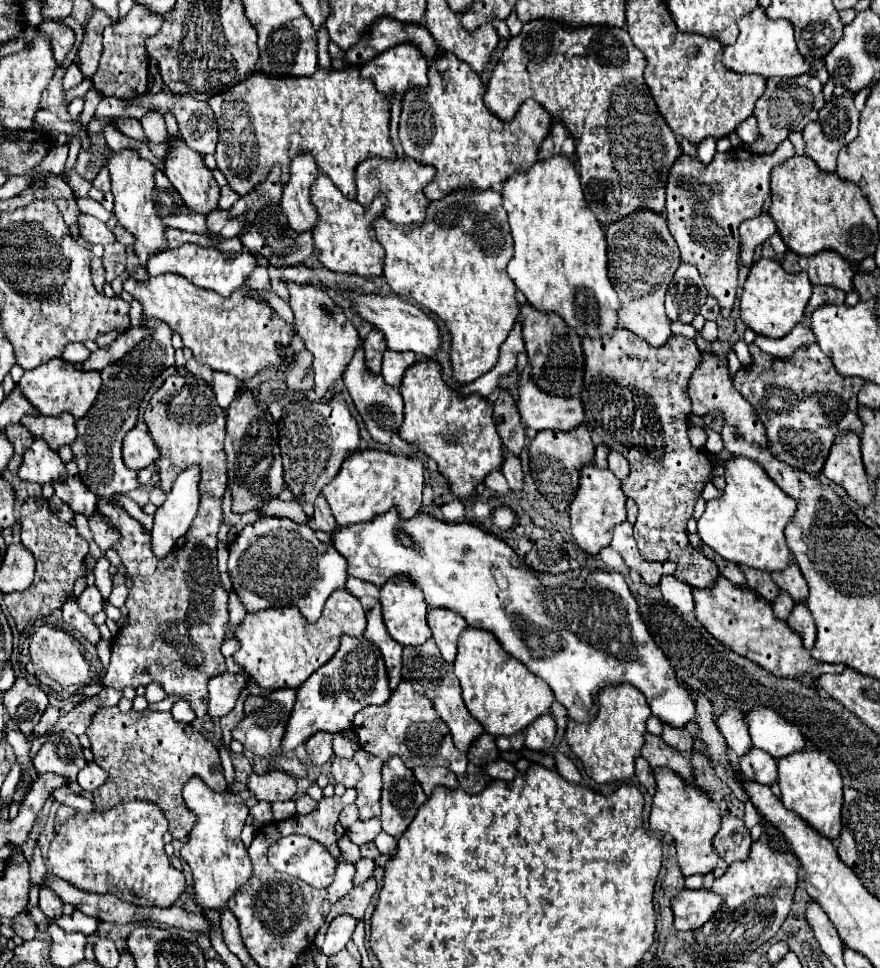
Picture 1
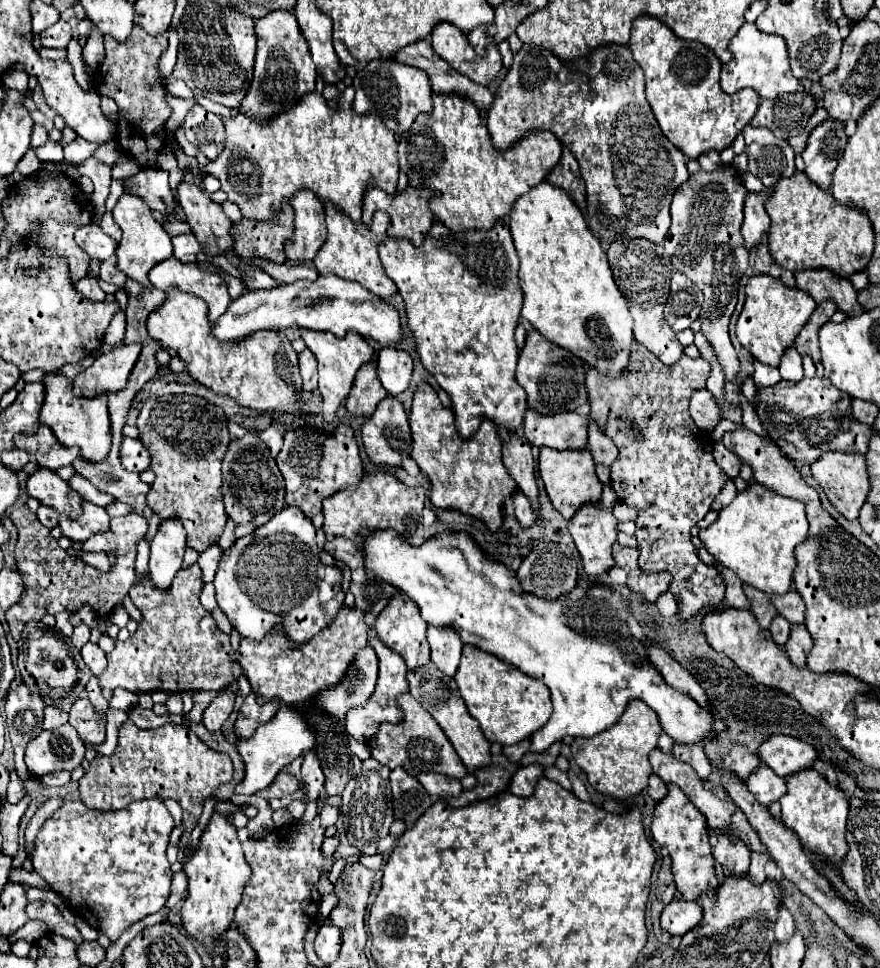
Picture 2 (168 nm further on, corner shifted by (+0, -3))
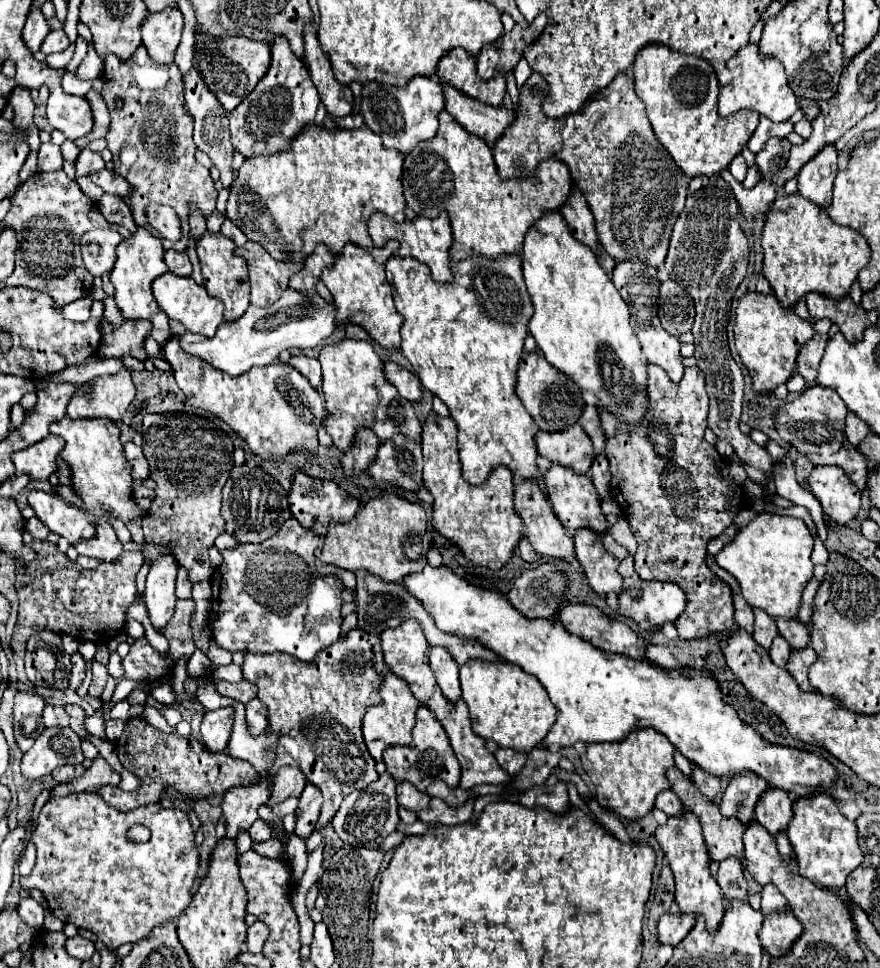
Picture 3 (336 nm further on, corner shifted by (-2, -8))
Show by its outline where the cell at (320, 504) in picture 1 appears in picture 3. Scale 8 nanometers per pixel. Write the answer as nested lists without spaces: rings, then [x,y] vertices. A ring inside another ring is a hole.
[[[358,570],[356,580],[358,580],[358,584],[356,584],[358,628],[366,630],[368,634],[380,634],[380,632],[386,630],[386,628],[398,626],[398,624],[402,624],[404,620],[414,618],[414,620],[420,622],[420,626],[422,626],[422,630],[424,630],[424,634],[426,634],[428,644],[432,644],[432,646],[436,646],[436,644],[438,644],[438,646],[444,646],[444,648],[454,656],[454,660],[456,660],[460,666],[466,664],[466,660],[470,660],[470,658],[482,658],[482,660],[490,660],[490,662],[500,660],[496,654],[488,652],[484,646],[480,646],[480,644],[474,642],[474,640],[472,640],[472,642],[462,642],[462,640],[458,640],[456,636],[438,632],[438,630],[434,628],[434,622],[432,622],[430,616],[426,614],[424,606],[422,606],[414,596],[410,596],[410,592],[408,592],[402,584],[398,584],[398,582],[384,582],[382,578],[378,578],[378,576],[374,576],[374,574],[366,572],[366,570]]]

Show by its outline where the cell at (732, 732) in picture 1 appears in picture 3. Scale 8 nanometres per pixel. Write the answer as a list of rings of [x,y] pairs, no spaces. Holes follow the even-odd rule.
[[[742,772],[734,776],[722,796],[720,812],[724,816],[738,818],[742,824],[748,824],[750,820],[754,820],[754,806],[766,786],[766,780],[762,780],[754,772]]]

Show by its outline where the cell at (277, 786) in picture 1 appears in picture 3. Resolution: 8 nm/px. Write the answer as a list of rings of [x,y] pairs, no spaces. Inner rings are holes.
[[[280,768],[278,774],[274,776],[272,796],[266,802],[266,806],[274,806],[278,802],[284,802],[290,796],[298,798],[302,794],[304,786],[306,786],[306,778],[300,768]]]

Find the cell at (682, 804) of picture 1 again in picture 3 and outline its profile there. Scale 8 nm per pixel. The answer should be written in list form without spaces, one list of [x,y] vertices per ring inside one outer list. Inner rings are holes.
[[[682,810],[678,816],[670,816],[664,826],[656,830],[656,840],[662,846],[668,864],[674,872],[676,880],[676,902],[680,912],[702,914],[706,918],[706,928],[714,932],[722,920],[724,906],[722,906],[722,892],[718,888],[716,878],[710,874],[710,854],[706,852],[706,844],[702,840],[702,826],[694,812]]]

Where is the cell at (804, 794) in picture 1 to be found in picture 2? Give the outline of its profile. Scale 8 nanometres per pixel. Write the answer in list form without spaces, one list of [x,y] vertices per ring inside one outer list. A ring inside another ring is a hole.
[[[800,771],[786,779],[788,793],[780,799],[782,805],[782,823],[786,829],[794,831],[810,853],[818,855],[824,863],[840,867],[844,855],[848,853],[846,843],[846,817],[848,817],[848,799],[846,795],[832,787],[818,771]]]

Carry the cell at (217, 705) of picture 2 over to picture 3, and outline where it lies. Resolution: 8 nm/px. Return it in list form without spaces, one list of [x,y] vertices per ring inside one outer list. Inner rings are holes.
[[[232,706],[218,708],[218,710],[204,714],[200,732],[202,732],[202,740],[210,752],[226,750],[226,744],[228,744],[230,732],[232,732],[232,724],[234,724],[234,708]]]

